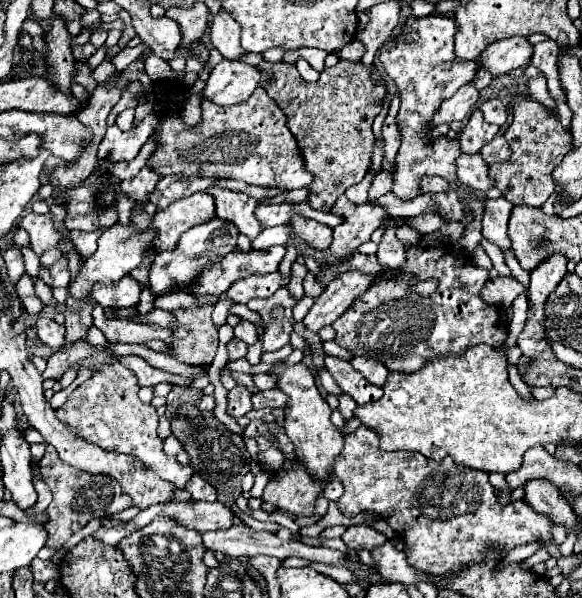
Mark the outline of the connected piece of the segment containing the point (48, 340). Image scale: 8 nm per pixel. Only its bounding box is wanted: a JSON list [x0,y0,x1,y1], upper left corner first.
[36,316,66,350]

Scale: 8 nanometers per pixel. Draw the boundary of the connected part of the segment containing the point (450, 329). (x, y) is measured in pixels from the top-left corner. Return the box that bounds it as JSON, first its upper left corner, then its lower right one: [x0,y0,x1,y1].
[332,244,508,372]

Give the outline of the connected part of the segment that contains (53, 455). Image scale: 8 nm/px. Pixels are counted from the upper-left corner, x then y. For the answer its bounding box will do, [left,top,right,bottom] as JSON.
[39,445,132,550]

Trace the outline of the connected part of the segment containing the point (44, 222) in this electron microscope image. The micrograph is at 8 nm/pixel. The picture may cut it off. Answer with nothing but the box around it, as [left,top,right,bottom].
[20,212,60,256]

